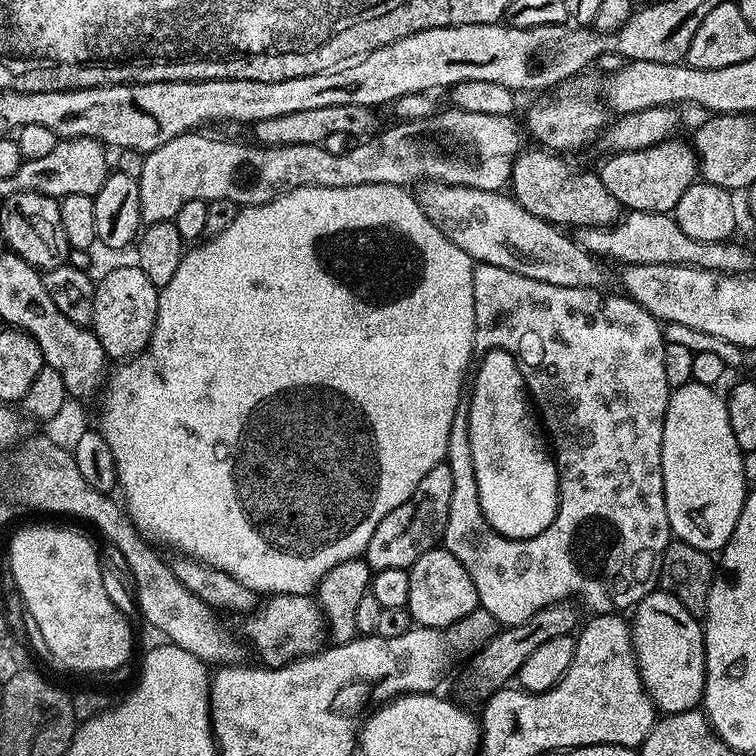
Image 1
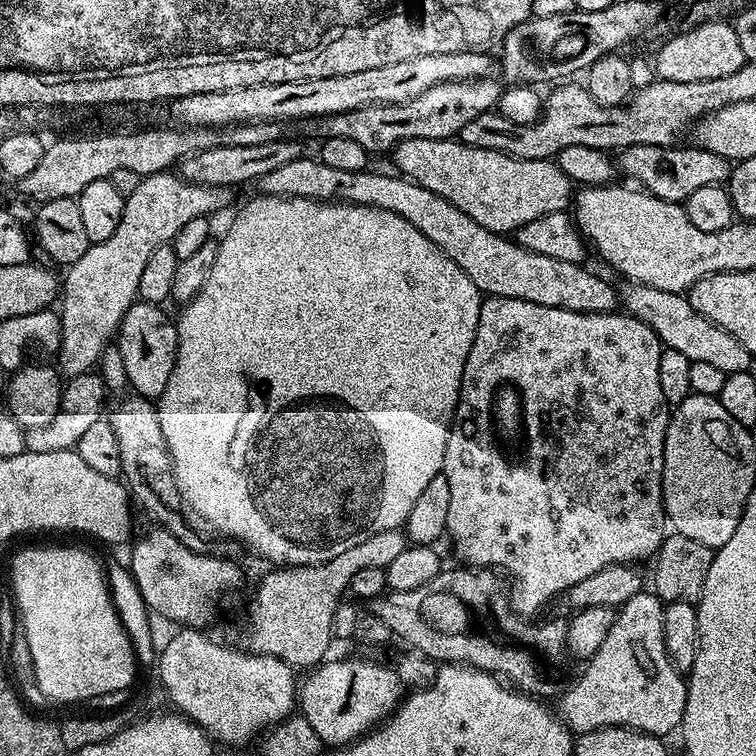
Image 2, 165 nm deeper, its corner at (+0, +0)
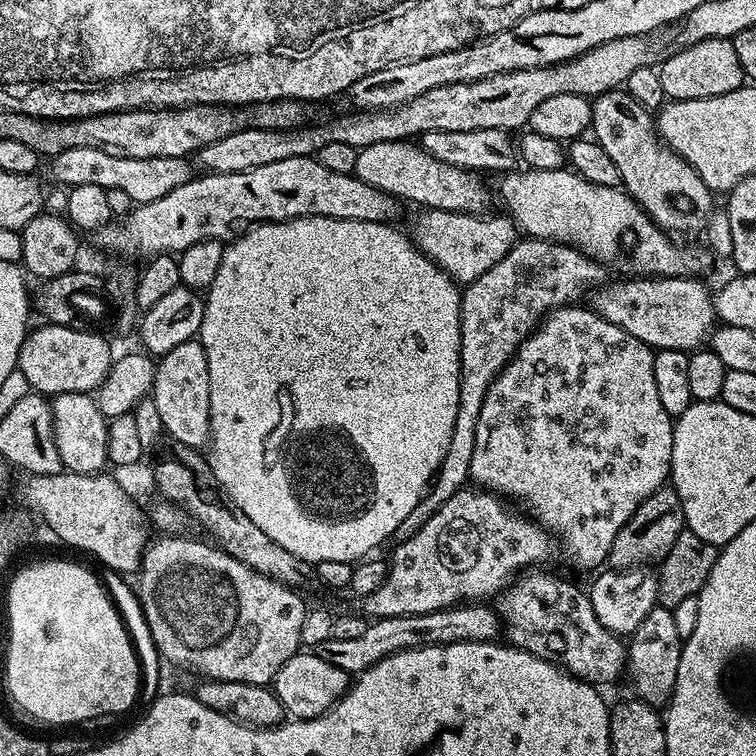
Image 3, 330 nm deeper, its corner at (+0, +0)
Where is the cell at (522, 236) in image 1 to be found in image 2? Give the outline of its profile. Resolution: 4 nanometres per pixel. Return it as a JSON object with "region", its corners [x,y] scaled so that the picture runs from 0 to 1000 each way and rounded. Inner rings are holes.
{"region":[[[825,373],[821,377],[817,381],[817,397],[824,411],[829,417],[843,418],[849,427],[860,431],[860,437],[865,437],[878,460],[898,463],[899,467],[907,468],[911,478],[938,480],[960,495],[993,488],[996,470],[963,438],[955,437],[947,427],[923,415],[913,405],[909,390],[886,384],[865,384],[865,378],[853,376]]]}

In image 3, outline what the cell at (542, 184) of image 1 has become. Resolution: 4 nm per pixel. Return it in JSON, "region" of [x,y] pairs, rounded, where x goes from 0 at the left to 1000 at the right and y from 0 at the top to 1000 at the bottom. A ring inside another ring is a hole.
{"region":[[[495,188],[495,193],[475,197],[468,231],[484,246],[495,246],[530,267],[541,265],[545,270],[557,270],[554,274],[561,278],[578,275],[591,280],[635,283],[646,270],[646,249],[631,229],[579,214],[579,209],[545,188]]]}

